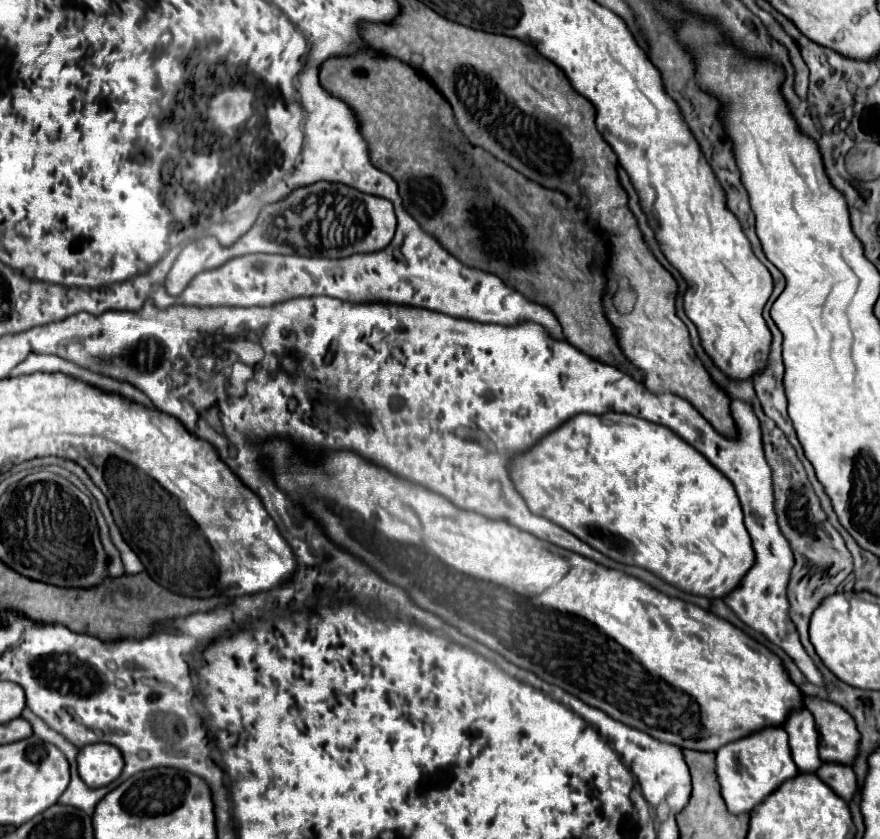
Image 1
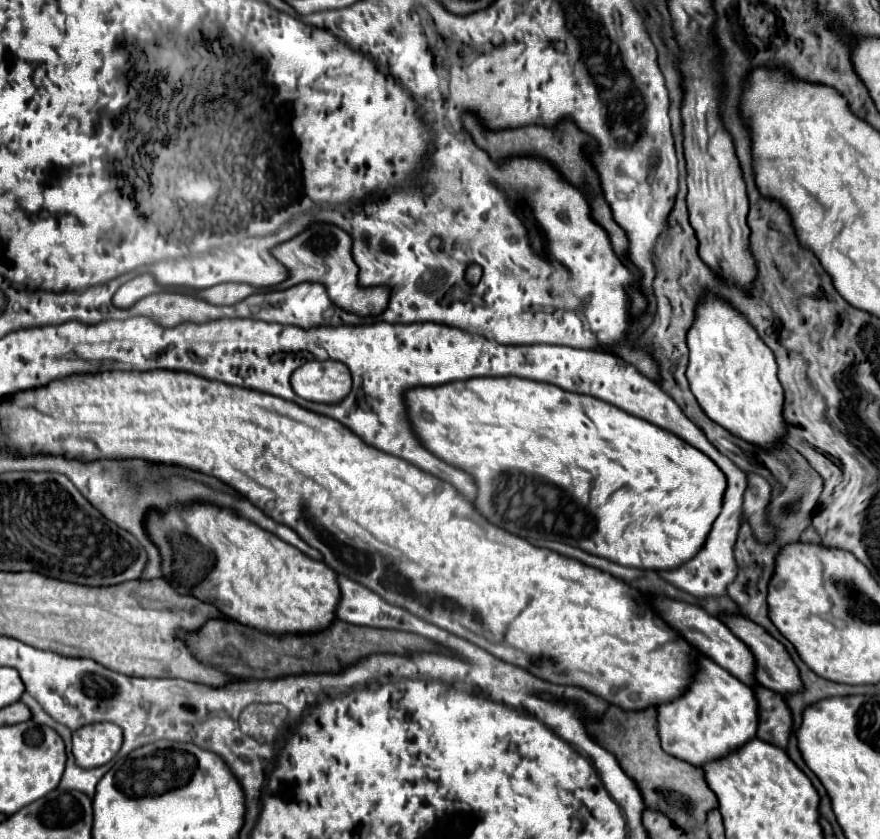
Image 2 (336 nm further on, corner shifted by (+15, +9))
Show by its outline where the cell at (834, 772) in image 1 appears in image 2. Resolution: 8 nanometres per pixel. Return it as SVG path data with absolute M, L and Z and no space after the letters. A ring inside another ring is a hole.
M759 683L753 685L753 693L759 707L757 709L759 713L757 737L785 749L789 735L793 731L793 721L783 697L777 695L775 691L769 691L767 687L761 687Z

